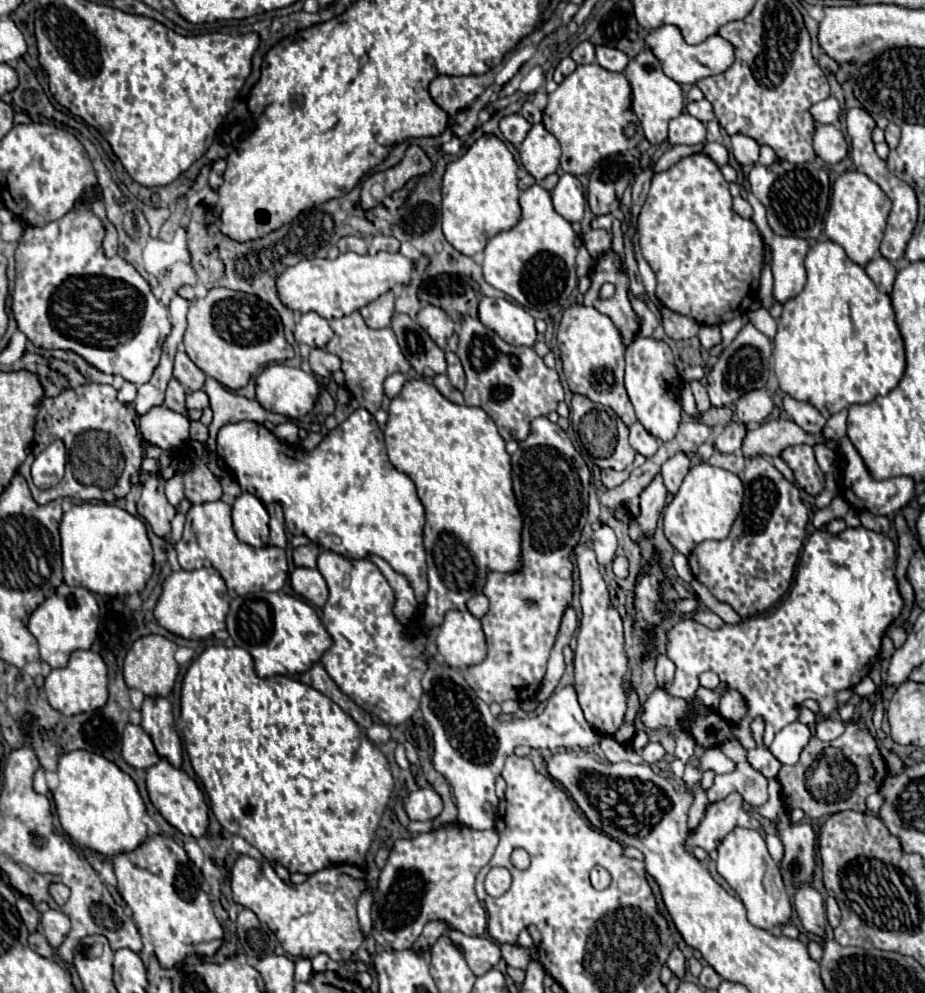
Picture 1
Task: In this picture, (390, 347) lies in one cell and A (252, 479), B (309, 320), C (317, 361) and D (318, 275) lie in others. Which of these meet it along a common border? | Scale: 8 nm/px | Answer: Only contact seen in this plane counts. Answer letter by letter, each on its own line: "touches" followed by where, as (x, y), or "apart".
A: touches (367, 410)
B: touches (332, 330)
C: touches (336, 356)
D: touches (343, 316)

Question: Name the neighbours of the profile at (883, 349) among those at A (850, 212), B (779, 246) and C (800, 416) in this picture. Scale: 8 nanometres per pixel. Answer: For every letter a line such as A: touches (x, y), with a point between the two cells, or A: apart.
A: touches (845, 252)
B: touches (805, 280)
C: touches (807, 401)

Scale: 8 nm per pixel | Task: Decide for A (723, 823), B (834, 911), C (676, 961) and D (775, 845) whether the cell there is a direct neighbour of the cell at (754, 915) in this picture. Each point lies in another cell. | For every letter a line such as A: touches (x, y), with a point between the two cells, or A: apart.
A: touches (734, 828)
B: apart
C: apart
D: touches (768, 851)

